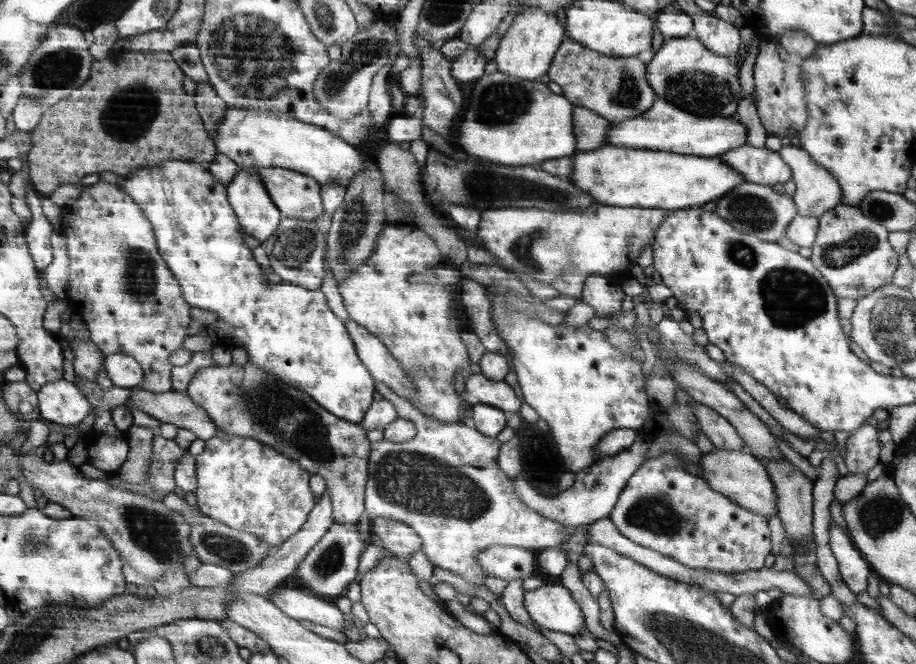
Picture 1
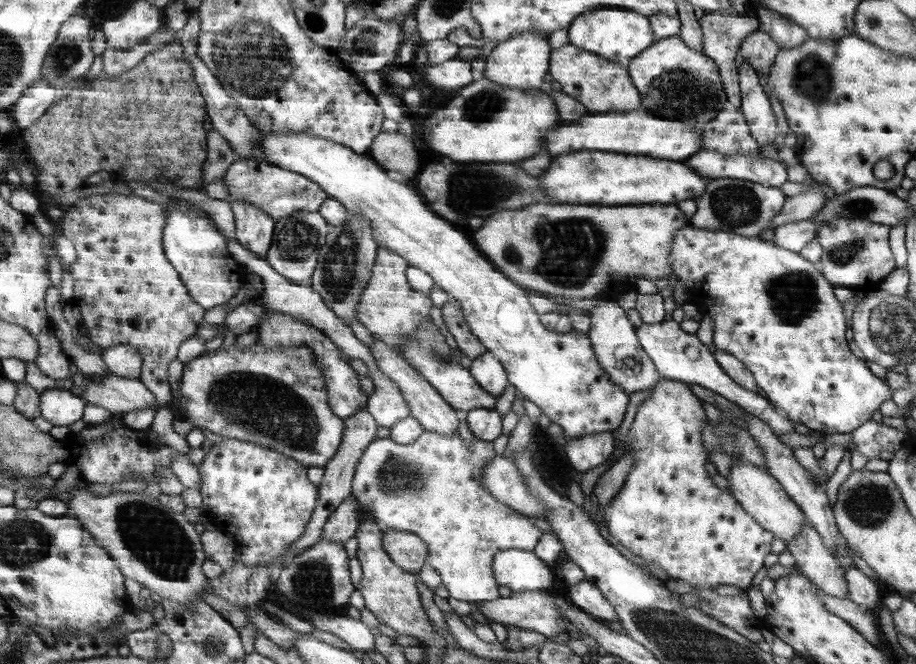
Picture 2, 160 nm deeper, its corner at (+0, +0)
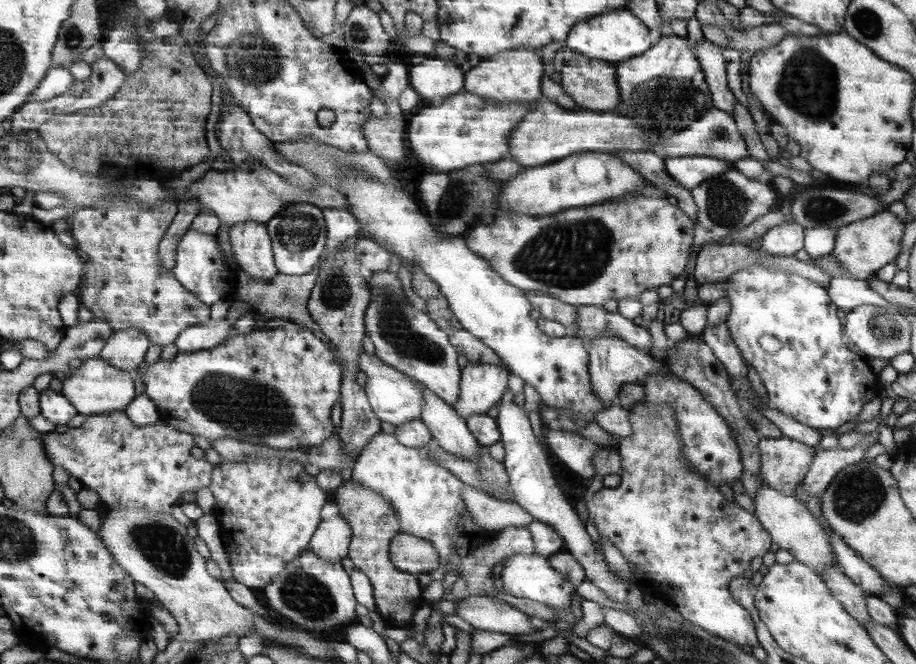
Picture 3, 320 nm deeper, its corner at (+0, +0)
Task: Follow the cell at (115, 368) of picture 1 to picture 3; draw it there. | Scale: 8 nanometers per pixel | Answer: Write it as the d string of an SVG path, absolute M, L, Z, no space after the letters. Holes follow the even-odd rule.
M127 328L113 334L103 352L97 357L105 359L121 370L134 372L145 360L145 354L151 345L151 338L145 332L137 328Z

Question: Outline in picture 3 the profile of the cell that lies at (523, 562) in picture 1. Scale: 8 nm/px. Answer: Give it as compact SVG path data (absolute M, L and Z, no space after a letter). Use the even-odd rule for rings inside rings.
M514 554L505 559L500 572L502 590L517 598L525 598L541 604L546 604L554 610L568 608L575 586L559 571L555 570L547 558L533 554Z

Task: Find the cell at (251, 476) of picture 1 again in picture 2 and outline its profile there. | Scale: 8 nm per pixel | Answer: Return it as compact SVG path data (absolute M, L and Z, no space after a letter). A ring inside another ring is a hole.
M226 438L213 445L199 468L203 479L200 488L204 498L202 510L215 518L222 529L235 535L235 539L243 545L241 561L247 568L270 566L278 560L283 560L292 549L291 545L307 532L308 524L320 502L320 487L307 478L308 466L289 455L259 446L257 443Z

